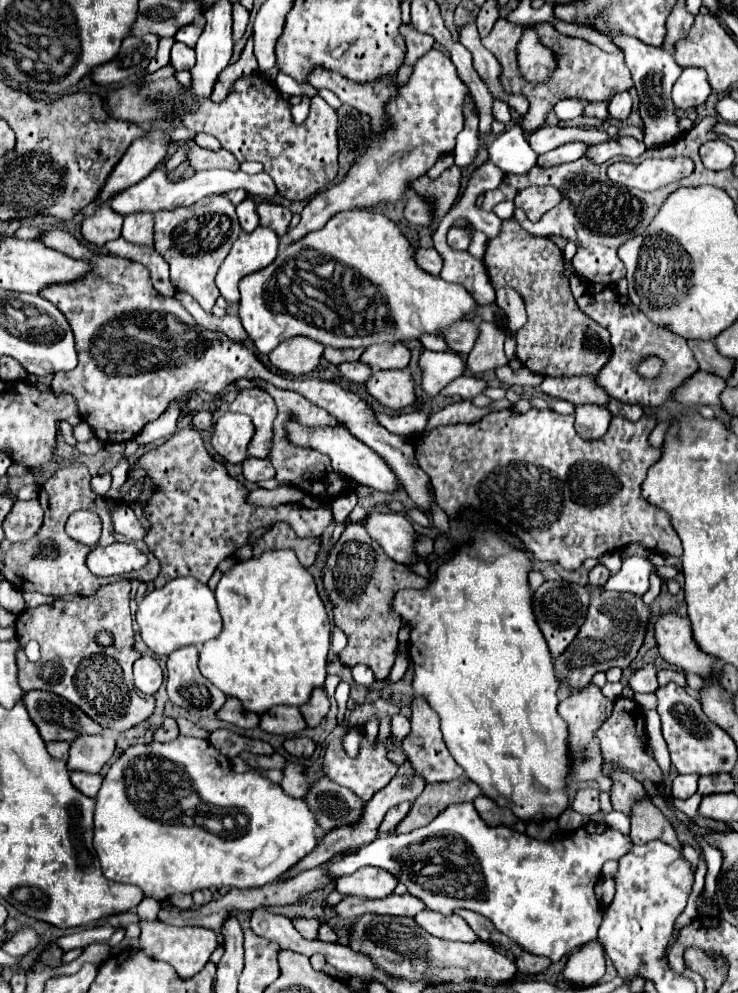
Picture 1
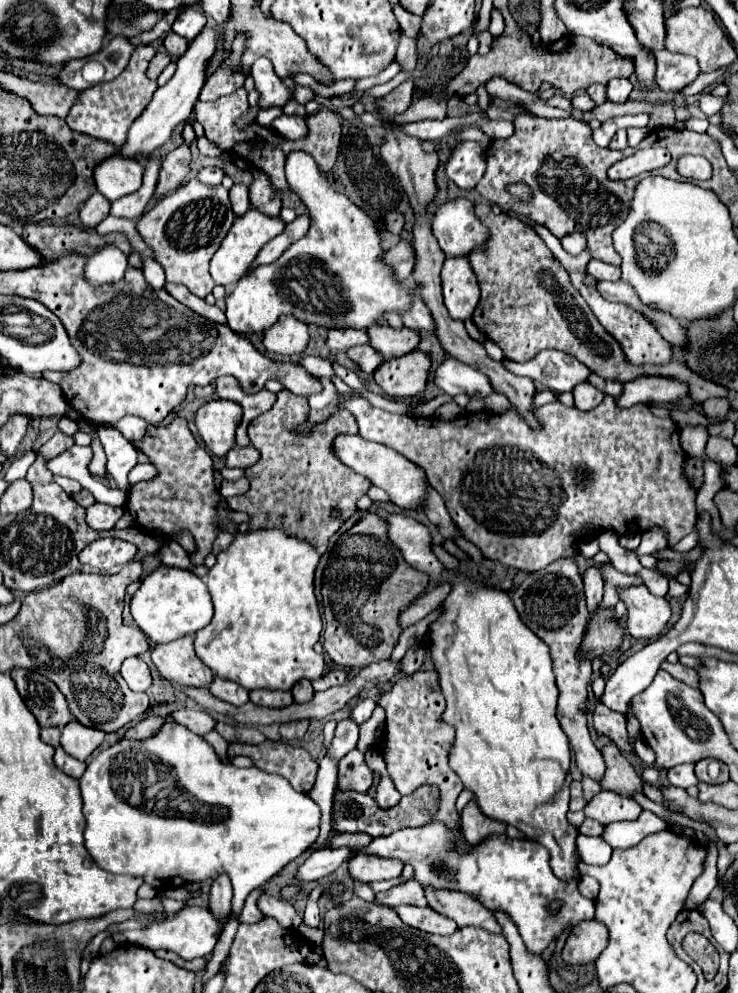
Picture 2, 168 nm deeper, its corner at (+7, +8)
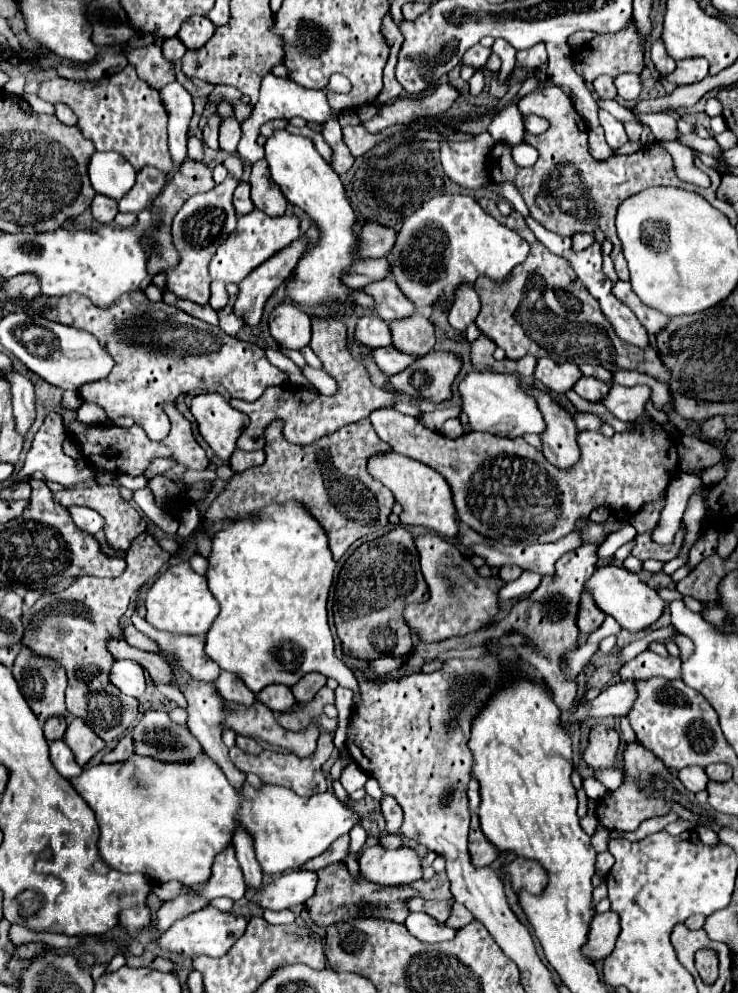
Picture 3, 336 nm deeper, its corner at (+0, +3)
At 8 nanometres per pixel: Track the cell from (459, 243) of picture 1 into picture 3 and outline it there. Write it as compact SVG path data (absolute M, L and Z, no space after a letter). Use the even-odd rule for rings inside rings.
M456 193L432 197L406 217L396 243L388 253L388 261L392 279L416 309L440 303L450 311L460 285L474 283L478 277L504 283L510 271L522 263L526 255L528 243L516 231L490 217L474 197Z

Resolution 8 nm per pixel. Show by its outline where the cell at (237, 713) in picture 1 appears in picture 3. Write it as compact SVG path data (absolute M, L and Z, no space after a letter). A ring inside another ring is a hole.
M222 671L220 677L216 679L216 687L220 689L220 695L226 701L236 701L236 703L242 703L242 705L252 705L254 693L248 691L246 685L240 681L240 677L236 677L234 673Z

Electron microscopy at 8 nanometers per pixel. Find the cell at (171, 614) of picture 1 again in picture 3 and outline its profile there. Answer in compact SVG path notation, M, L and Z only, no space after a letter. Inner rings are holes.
M182 561L174 567L168 567L158 575L144 599L146 621L156 629L170 633L188 633L188 635L206 635L212 621L218 615L218 601L206 585L206 577L192 571L188 561Z

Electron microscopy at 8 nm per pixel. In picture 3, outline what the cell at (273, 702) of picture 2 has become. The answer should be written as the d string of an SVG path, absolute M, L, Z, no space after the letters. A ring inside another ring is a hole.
M278 683L268 685L266 689L262 689L258 699L274 711L288 711L296 703L290 687L288 685L278 685Z

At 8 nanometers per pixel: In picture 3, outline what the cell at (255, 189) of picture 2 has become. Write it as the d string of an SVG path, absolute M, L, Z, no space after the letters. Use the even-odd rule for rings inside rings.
M264 159L252 165L250 185L252 185L252 203L256 209L272 217L286 211L286 199L282 197L280 187L272 185L268 177L268 163Z

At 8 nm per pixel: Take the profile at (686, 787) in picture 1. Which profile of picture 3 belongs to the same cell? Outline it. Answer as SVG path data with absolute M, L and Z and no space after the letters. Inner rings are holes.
M684 767L678 777L680 777L682 785L694 793L704 791L706 783L708 783L708 775L704 773L702 767Z

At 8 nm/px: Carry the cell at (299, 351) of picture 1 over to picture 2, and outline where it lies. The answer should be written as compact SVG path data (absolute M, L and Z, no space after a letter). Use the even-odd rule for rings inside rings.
M287 316L285 320L273 324L273 328L263 338L263 346L267 348L267 352L283 356L303 354L307 344L309 344L307 324L301 324L301 320L293 316Z

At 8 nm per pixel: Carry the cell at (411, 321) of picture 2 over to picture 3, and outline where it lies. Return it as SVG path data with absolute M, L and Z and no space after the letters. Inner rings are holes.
M390 277L372 281L362 291L374 299L374 313L386 321L394 321L414 313L414 305L404 297L404 293L400 293L400 289L396 289L396 283L390 281Z

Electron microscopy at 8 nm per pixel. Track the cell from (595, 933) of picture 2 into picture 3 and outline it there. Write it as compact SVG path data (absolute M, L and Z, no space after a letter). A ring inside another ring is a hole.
M616 911L598 913L592 919L590 933L588 933L590 937L588 937L588 943L584 945L582 953L588 955L594 961L606 959L612 953L614 943L616 943L616 937L620 933L620 923L618 921L620 919L618 919L618 913Z

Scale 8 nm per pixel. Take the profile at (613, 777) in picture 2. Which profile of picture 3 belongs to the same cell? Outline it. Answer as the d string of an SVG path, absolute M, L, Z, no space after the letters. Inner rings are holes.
M596 723L590 729L588 735L588 747L584 749L582 759L592 767L592 769L602 769L602 767L618 767L616 751L618 751L620 737L614 729Z

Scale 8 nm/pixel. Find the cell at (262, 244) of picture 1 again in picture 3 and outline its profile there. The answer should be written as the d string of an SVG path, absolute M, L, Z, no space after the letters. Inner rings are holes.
M254 209L242 217L238 217L236 229L228 235L228 239L218 247L216 255L210 261L210 277L222 279L226 283L240 283L246 279L258 265L268 261L272 255L288 247L292 241L300 239L300 219L296 215L280 215L268 217L260 209Z

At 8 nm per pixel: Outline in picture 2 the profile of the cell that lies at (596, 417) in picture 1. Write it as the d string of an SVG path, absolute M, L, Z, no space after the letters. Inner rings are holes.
M589 382L573 388L573 396L575 396L575 408L583 410L583 412L597 408L601 404L601 400L605 398L605 394L597 392L597 388L593 388Z

